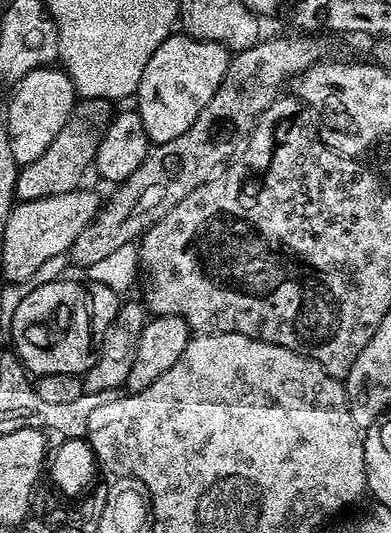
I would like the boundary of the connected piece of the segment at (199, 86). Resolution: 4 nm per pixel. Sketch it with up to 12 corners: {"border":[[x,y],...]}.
{"border":[[184,31],[143,67],[137,114],[153,145],[199,119],[230,50]]}

